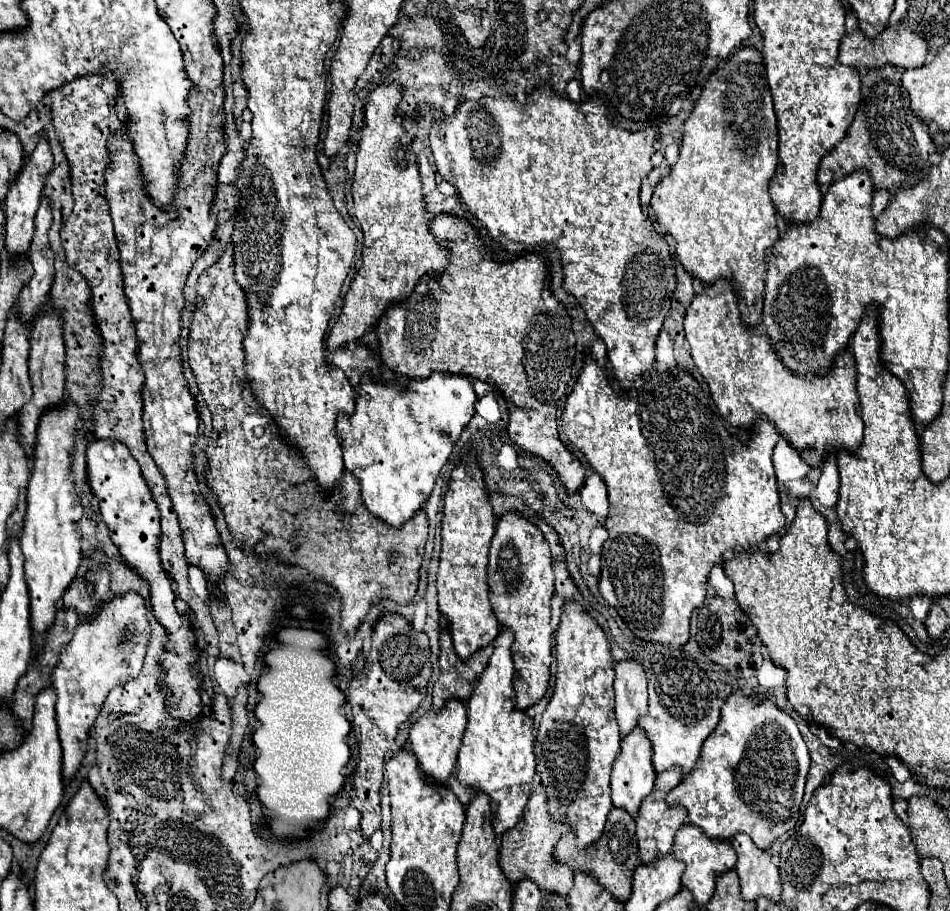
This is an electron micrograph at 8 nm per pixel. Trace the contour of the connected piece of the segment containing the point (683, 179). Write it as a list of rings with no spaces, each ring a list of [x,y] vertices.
[[[742,48],[736,54],[732,54],[718,70],[714,70],[714,74],[708,78],[708,82],[702,88],[700,98],[694,104],[692,114],[686,118],[684,122],[684,136],[682,136],[682,148],[680,148],[680,158],[678,162],[666,172],[666,176],[658,182],[658,186],[654,188],[652,200],[650,200],[650,208],[654,210],[654,218],[656,222],[666,230],[666,234],[670,234],[676,240],[676,256],[680,260],[680,264],[684,266],[684,270],[698,278],[704,286],[712,286],[718,280],[728,280],[734,286],[736,298],[738,298],[738,310],[740,310],[740,320],[744,326],[754,328],[760,320],[762,314],[762,300],[764,300],[764,274],[766,274],[766,258],[774,246],[774,242],[778,240],[778,226],[776,226],[776,216],[774,216],[774,206],[772,200],[768,196],[768,188],[770,188],[770,180],[774,178],[778,166],[778,136],[776,136],[776,116],[772,110],[772,96],[770,96],[770,88],[766,82],[766,70],[762,64],[762,56],[758,50],[752,48]]]

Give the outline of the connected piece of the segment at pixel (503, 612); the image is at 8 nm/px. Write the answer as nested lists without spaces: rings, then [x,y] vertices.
[[[504,514],[496,522],[496,532],[490,546],[488,562],[490,604],[502,630],[514,632],[512,658],[516,666],[514,692],[516,710],[528,710],[542,700],[550,680],[552,662],[552,628],[550,628],[550,600],[554,594],[554,572],[550,564],[550,548],[542,532],[518,514]]]

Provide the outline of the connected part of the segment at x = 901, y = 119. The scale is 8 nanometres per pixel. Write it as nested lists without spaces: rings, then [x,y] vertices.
[[[896,68],[868,70],[866,76],[862,76],[862,100],[854,122],[844,140],[822,158],[818,186],[824,190],[842,176],[866,170],[872,176],[874,192],[910,188],[928,174],[930,154],[934,154],[934,150],[932,140],[928,140],[928,126],[918,122],[910,110],[910,98],[906,98],[906,90],[902,90]]]

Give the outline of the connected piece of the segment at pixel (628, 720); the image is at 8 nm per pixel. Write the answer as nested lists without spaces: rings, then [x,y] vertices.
[[[620,662],[616,664],[616,720],[620,726],[620,736],[628,736],[642,716],[648,712],[648,692],[646,692],[646,674],[638,662]]]

